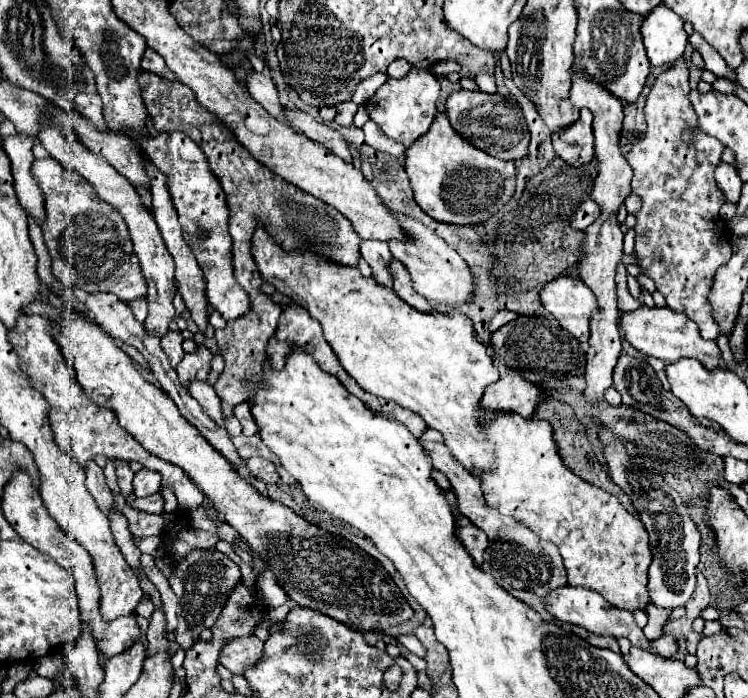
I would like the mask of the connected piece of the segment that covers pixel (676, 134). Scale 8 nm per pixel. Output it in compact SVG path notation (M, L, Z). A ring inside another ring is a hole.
M680 56L668 70L664 70L652 84L652 90L646 98L644 116L646 116L646 134L640 138L638 144L626 154L628 164L634 170L632 178L632 192L638 194L644 202L642 210L636 214L636 248L634 252L640 258L640 268L656 282L656 288L664 294L668 308L674 312L682 312L688 318L694 318L698 328L702 330L702 338L716 340L720 334L720 326L712 316L712 306L708 300L710 288L714 284L716 270L726 264L732 256L730 248L730 230L720 220L720 206L726 202L722 190L714 180L714 168L720 162L724 145L716 138L708 136L697 129L697 116L688 100L690 82L688 82L688 66L686 58ZM694 129L694 136L688 144L682 142L680 132Z

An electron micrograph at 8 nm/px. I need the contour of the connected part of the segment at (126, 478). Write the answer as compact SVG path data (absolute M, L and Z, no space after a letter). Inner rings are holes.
M114 460L116 462L116 476L118 476L118 486L120 486L120 494L124 498L128 498L130 494L134 494L134 488L132 488L132 470L128 468L128 462L122 462L122 460Z

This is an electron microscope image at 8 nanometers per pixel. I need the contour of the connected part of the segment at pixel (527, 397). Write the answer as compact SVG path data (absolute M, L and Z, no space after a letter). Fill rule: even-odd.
M504 372L498 382L490 384L484 392L482 406L486 410L510 410L524 418L532 418L544 390L528 382L520 372Z

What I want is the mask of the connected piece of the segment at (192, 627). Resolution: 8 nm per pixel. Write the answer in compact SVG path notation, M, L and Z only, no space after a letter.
M194 548L190 550L174 568L170 576L170 586L180 598L180 614L178 614L178 628L176 628L176 642L182 650L188 650L194 640L198 640L200 632L214 626L218 614L222 612L228 596L242 580L240 568L234 560L230 560L218 548Z

